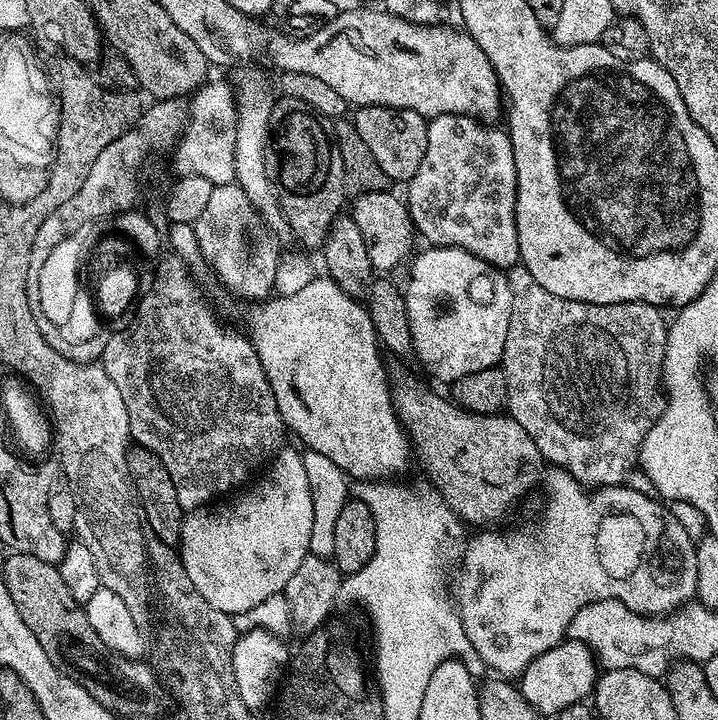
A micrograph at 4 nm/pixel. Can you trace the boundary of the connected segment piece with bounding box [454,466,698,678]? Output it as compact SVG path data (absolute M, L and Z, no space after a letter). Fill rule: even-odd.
M552 466L547 469L542 480L544 488L544 513L540 516L540 528L533 532L492 532L496 530L480 530L472 541L467 541L468 549L464 552L464 572L472 579L472 592L455 593L454 603L457 612L460 614L462 630L466 630L466 638L470 638L470 646L477 661L481 660L488 668L493 668L493 673L504 678L516 678L520 673L534 662L546 650L550 650L556 644L565 639L570 622L578 610L582 610L588 604L593 604L599 600L620 600L631 612L638 612L645 618L660 618L663 612L672 612L675 608L683 609L696 595L698 586L698 568L696 566L696 544L694 537L686 534L686 530L674 518L671 507L660 508L659 499L642 494L638 490L627 486L617 486L614 488L597 488L588 496L589 489L580 484L569 474L563 472L561 468Z

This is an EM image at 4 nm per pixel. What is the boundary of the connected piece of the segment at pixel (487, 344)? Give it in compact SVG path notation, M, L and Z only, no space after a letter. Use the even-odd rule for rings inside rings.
M425 247L425 252L412 264L412 273L408 276L408 292L403 293L404 305L410 318L410 334L412 335L412 352L420 359L420 364L436 380L448 380L455 382L458 378L466 378L466 374L474 374L474 370L486 370L497 367L504 359L504 347L506 346L506 330L510 326L510 310L512 309L512 295L508 285L508 277L499 268L487 264L482 258L470 254L461 248L437 248Z

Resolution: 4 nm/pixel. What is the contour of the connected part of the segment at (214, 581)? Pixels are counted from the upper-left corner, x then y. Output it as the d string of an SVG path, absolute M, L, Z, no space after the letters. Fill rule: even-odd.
M285 446L239 494L185 515L180 521L178 555L190 582L194 582L198 594L202 594L210 606L229 614L245 612L258 606L258 602L266 602L266 598L283 593L294 570L298 570L310 555L312 523L314 502L310 499L310 482L306 478L306 468L302 466L302 455L291 446Z

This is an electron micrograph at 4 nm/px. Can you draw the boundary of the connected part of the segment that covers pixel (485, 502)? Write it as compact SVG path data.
M392 368L390 372L390 383L392 385L392 405L396 411L396 416L400 420L400 427L404 429L405 436L411 451L420 459L420 464L424 467L424 472L428 475L428 480L433 484L431 487L435 489L441 500L448 505L448 511L453 512L455 516L460 517L465 525L480 524L476 526L492 526L495 520L500 520L532 487L539 485L542 480L542 473L546 468L546 461L541 456L538 446L534 446L534 438L530 438L530 434L526 434L526 430L522 430L522 426L518 426L518 422L507 414L497 414L494 416L477 416L470 412L465 412L463 408L457 406L451 399L439 396L436 392L428 392L428 388L416 376L411 376L404 368Z

